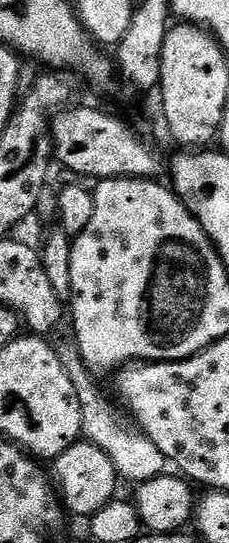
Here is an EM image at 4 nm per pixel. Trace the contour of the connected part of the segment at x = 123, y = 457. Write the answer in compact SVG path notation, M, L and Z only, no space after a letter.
M71 340L68 341L61 346L58 345L56 351L63 370L70 377L71 384L74 385L75 394L79 398L80 411L83 412L82 437L107 452L107 456L111 457L112 463L117 468L117 475L122 481L127 480L130 484L136 484L157 478L167 468L162 452L144 433L136 429L133 429L133 431L121 422L112 404L95 382L97 381L96 377L83 360L77 344Z

